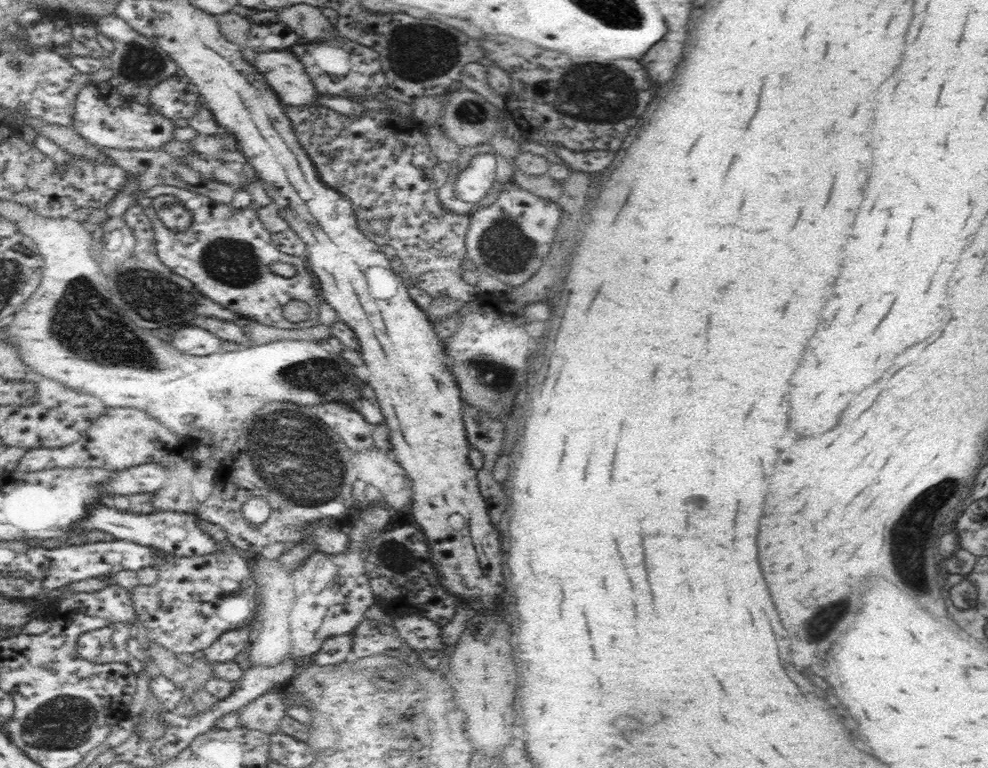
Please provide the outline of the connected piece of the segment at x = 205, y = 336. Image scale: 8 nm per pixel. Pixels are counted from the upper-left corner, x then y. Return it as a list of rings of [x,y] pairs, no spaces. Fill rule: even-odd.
[[[196,326],[174,332],[172,344],[178,350],[182,350],[186,354],[194,354],[194,356],[206,356],[212,352],[218,352],[218,348],[220,348],[220,340],[212,332],[206,332]]]

